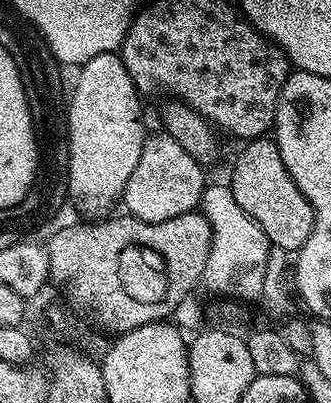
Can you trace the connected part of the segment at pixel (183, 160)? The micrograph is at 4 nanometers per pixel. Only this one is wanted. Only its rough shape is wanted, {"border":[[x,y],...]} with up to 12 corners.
{"border":[[150,133],[123,195],[132,217],[166,222],[201,205],[206,171]]}

